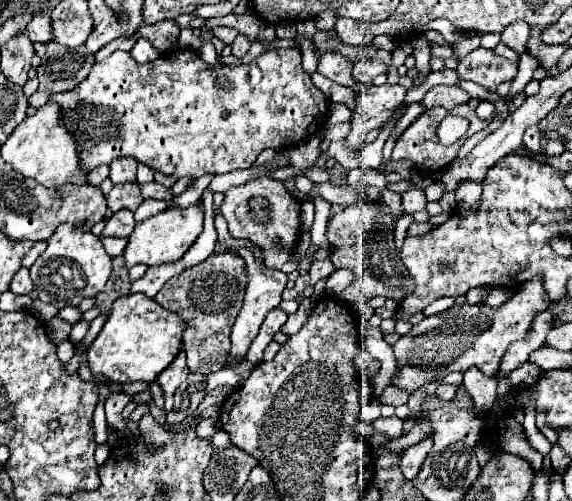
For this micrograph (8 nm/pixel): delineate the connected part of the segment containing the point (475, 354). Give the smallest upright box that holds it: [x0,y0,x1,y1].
[393,277,551,391]

